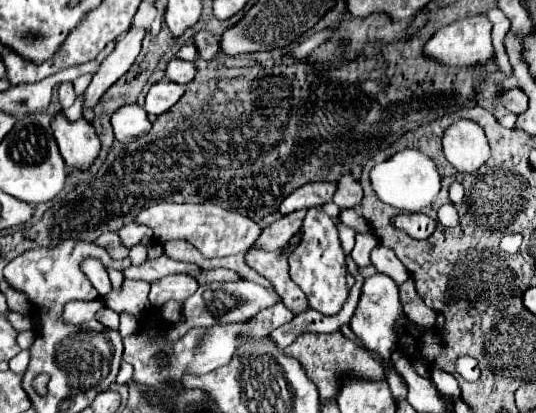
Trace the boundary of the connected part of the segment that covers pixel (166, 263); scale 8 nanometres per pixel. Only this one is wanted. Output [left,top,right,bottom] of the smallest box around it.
[123,255,199,281]

